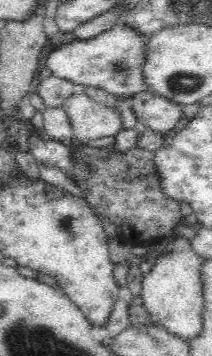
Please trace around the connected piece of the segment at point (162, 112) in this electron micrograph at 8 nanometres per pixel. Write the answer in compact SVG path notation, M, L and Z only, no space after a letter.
M149 91L137 93L128 102L135 119L155 133L167 133L182 119L181 105Z

